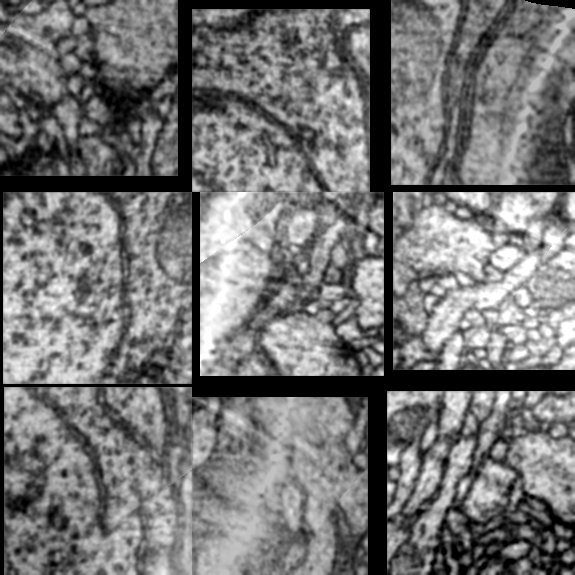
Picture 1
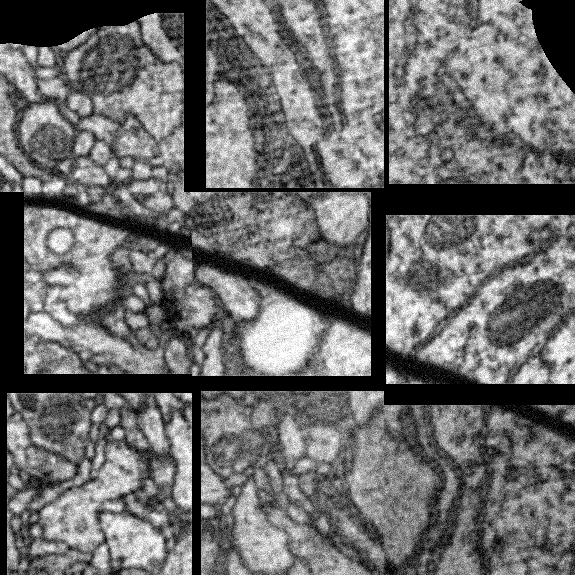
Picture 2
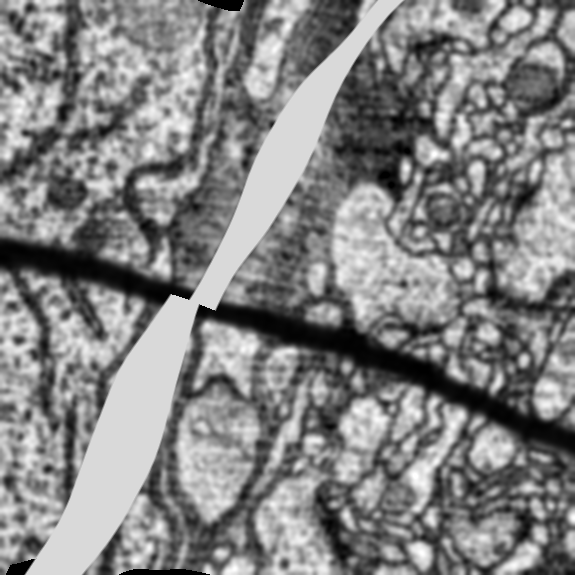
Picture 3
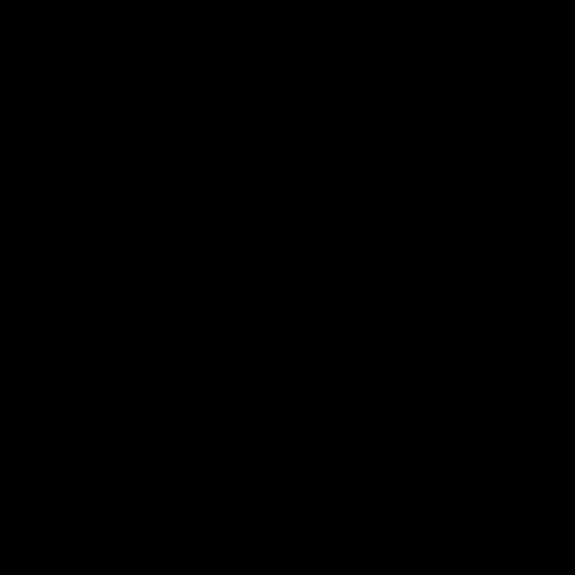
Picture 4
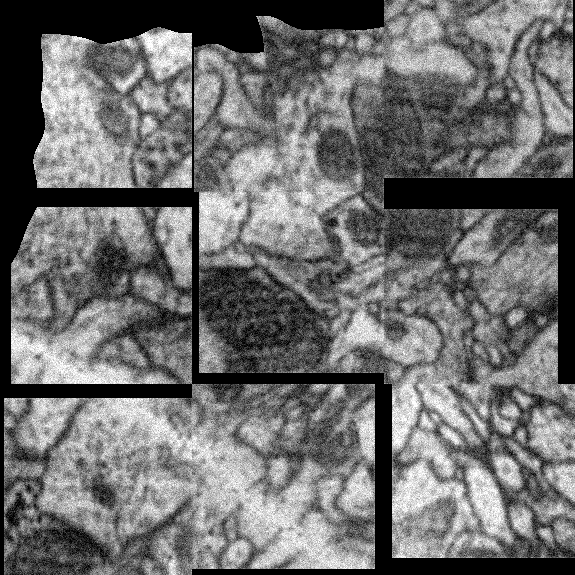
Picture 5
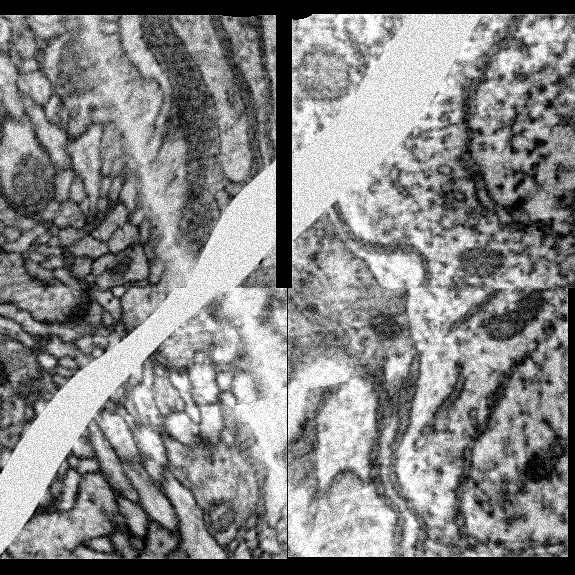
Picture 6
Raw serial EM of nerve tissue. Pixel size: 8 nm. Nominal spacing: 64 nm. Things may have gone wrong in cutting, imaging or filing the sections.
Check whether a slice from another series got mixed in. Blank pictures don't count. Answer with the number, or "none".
5

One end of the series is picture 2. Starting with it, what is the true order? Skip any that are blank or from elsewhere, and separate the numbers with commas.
2, 6, 3, 1

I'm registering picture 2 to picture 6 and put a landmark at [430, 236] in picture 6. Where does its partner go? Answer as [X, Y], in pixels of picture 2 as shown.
[400, 170]

